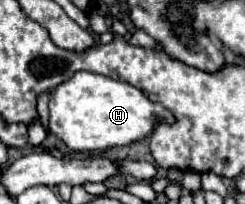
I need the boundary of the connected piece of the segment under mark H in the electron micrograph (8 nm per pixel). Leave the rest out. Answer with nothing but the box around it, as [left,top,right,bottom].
[49,71,173,153]

